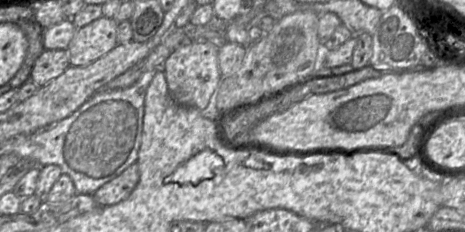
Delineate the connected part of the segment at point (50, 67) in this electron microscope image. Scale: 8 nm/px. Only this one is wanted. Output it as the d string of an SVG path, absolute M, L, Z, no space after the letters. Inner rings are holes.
M45 49L30 72L30 80L39 87L61 75L69 66L70 59L65 49Z

